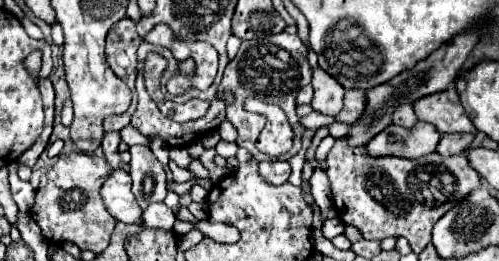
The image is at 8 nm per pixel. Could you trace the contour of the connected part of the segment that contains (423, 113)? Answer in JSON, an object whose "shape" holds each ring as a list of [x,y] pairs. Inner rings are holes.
{"shape":[[[448,88],[444,92],[436,92],[430,96],[420,98],[414,102],[416,116],[422,122],[432,124],[442,134],[454,134],[454,132],[470,132],[478,134],[470,118],[466,116],[456,88]]]}

